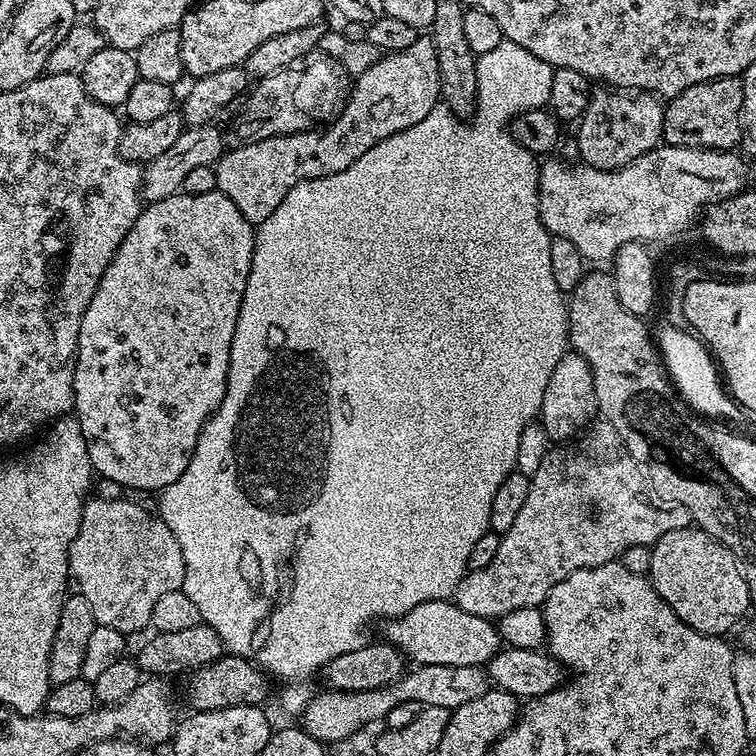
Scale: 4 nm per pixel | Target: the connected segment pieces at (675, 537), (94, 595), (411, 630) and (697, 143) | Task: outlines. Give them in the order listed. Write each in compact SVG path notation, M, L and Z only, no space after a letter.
M695 526L670 530L651 545L650 579L656 592L694 630L723 637L744 615L753 600L748 593L741 561L712 536Z
M92 498L87 501L80 515L80 525L78 526L78 534L74 538L74 542L68 551L68 571L74 584L77 584L79 595L86 598L86 602L90 602L90 610L94 610L94 618L97 624L102 626L110 626L110 630L118 630L125 634L131 632L140 632L145 627L146 629L152 622L152 611L158 598L163 598L164 595L171 592L181 591L184 587L184 559L182 558L182 550L178 546L178 538L174 538L174 534L170 530L170 526L166 526L166 522L161 520L159 515L147 512L140 504L135 504L132 500L121 498L118 500L101 500Z
M448 598L422 602L406 614L385 619L382 627L384 627L383 639L404 653L405 657L416 666L437 664L438 666L474 666L478 668L487 665L488 660L494 658L494 654L502 647L497 625L489 617L466 614L466 610L462 610Z
M723 76L721 80L690 86L690 90L682 90L682 94L667 101L664 110L663 143L674 148L735 149L735 144L742 140L743 114L743 79Z

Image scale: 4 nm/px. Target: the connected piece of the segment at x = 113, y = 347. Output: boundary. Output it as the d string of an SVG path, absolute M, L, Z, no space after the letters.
M220 192L193 196L177 194L141 207L140 217L136 219L134 226L130 226L110 266L106 266L98 282L98 290L94 290L94 298L90 298L90 306L86 306L76 347L76 373L72 387L74 412L82 426L82 434L86 437L86 450L93 469L103 479L112 480L124 490L141 488L144 492L156 494L170 486L170 482L178 479L186 470L186 466L190 466L190 458L196 449L200 431L222 402L228 385L230 346L234 330L238 326L238 314L242 298L246 294L246 278L250 278L252 252L255 248L253 225L249 224L246 218L242 218L238 206L234 206L234 202L230 202L230 198L226 198Z

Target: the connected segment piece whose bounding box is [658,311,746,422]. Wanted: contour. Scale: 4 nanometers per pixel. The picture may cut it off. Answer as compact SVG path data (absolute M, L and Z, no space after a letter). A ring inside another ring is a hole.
M683 311L681 323L676 318L666 317L660 324L660 336L658 332L658 348L662 353L663 363L666 365L667 375L673 385L678 389L681 397L697 413L708 418L720 418L725 416L730 422L746 422L746 414L738 414L738 410L726 400L728 390L728 368L720 364L718 354L713 342L704 336L704 332L698 330L694 324L692 315Z

